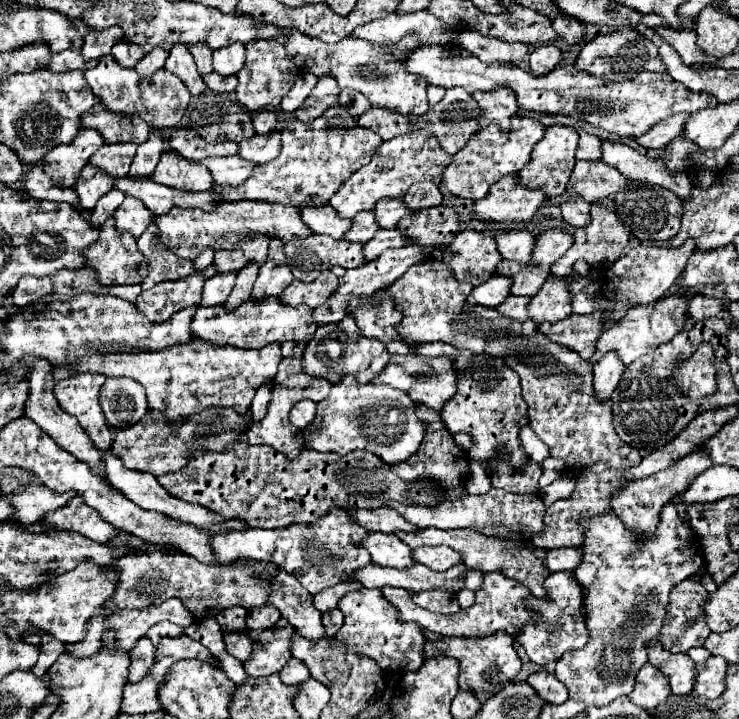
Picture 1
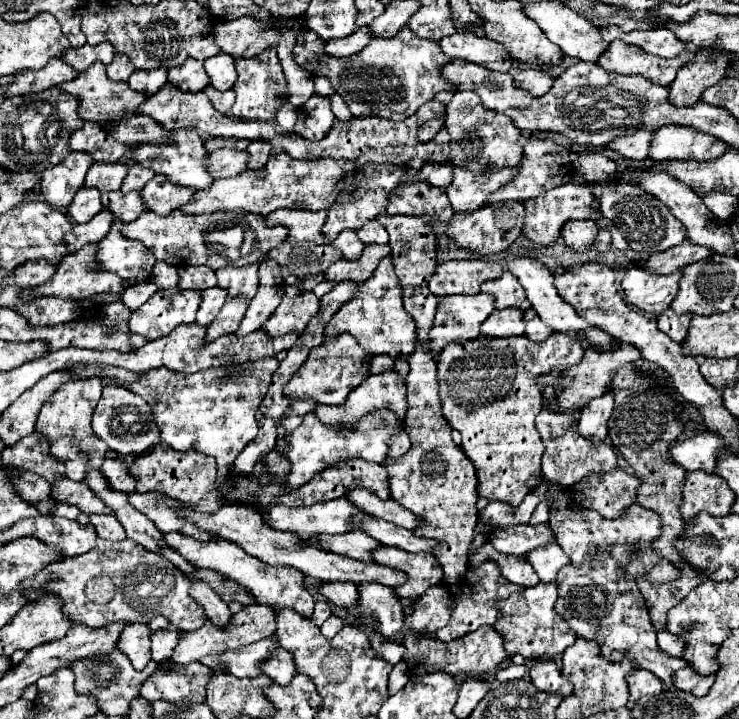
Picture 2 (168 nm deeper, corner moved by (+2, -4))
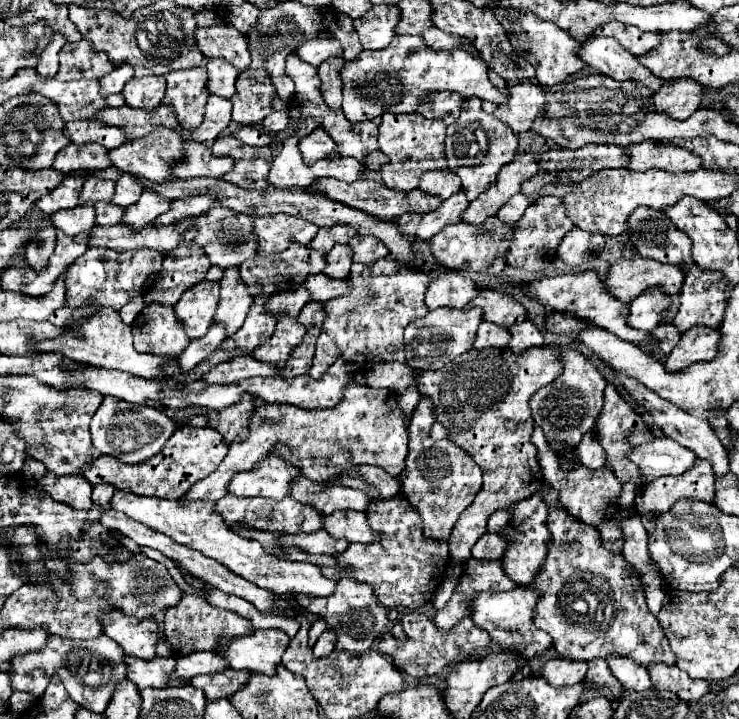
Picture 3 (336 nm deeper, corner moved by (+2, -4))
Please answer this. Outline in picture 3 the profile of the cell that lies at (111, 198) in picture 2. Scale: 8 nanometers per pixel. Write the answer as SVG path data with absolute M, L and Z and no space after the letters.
M95 202L95 210L97 210L97 224L99 226L113 226L119 224L123 218L125 208L115 208L115 204L111 202Z

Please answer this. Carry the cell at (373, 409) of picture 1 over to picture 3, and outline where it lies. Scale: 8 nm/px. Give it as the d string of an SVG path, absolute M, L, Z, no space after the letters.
M275 450L265 456L251 472L235 474L229 492L237 496L263 496L271 500L283 500L291 496L291 484L301 478L293 464L287 464Z

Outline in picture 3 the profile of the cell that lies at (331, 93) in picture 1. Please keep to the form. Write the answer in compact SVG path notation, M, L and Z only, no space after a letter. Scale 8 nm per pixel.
M315 128L315 132L311 132L311 134L307 134L307 138L303 136L303 140L299 140L299 150L301 150L303 162L307 166L325 158L333 148L335 148L335 142L321 128Z

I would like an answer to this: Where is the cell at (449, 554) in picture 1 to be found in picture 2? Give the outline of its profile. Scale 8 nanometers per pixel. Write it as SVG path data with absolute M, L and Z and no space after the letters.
M379 546L371 558L377 564L395 568L407 574L407 580L401 586L395 586L393 592L397 598L417 600L427 592L427 588L437 586L443 582L443 570L431 552L403 552L401 548L393 546Z

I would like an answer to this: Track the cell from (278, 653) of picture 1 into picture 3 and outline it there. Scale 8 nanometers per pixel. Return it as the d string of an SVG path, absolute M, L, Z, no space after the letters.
M193 652L189 656L177 658L177 666L173 676L179 678L193 678L199 674L211 674L211 672L223 672L227 670L227 660L219 652Z

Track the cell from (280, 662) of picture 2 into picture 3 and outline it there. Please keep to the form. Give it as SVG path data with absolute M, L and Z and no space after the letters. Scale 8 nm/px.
M269 628L269 630L255 630L251 636L235 638L231 642L223 644L223 648L219 646L217 652L221 652L227 658L231 670L249 670L249 672L259 672L259 674L271 676L277 672L277 666L281 664L281 656L283 656L287 644L289 644L289 636L283 630Z

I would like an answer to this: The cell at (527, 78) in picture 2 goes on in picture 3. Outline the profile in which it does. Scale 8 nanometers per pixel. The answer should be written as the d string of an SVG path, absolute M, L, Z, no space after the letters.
M519 82L509 88L507 104L501 104L501 110L495 110L495 118L509 124L515 134L527 132L547 102L547 92L543 86L533 82Z

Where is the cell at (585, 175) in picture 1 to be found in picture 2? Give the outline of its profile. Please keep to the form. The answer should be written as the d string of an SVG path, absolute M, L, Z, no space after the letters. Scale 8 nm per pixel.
M557 186L551 192L541 192L537 198L525 202L525 220L523 220L523 236L533 240L541 246L553 246L559 238L559 230L569 220L587 220L591 216L591 204L595 202L595 196L591 194L589 186Z

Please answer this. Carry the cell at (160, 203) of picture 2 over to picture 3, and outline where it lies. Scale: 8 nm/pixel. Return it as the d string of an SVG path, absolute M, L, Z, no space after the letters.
M143 190L139 202L135 202L131 208L125 210L125 216L121 222L139 230L145 224L151 224L155 220L155 216L167 212L167 208L171 208L171 200L163 200L157 192Z

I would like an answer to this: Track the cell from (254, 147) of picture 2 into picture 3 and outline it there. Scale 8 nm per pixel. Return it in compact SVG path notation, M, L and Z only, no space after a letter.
M253 158L253 160L239 160L235 164L233 172L227 172L223 180L237 184L241 188L257 188L267 190L271 184L267 180L271 164L265 158Z

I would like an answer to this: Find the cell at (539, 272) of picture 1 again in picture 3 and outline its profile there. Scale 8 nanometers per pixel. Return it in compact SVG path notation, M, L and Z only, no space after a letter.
M481 290L467 308L479 306L483 310L483 320L495 322L499 326L511 326L515 322L527 320L527 310L517 302L517 298L499 290Z

